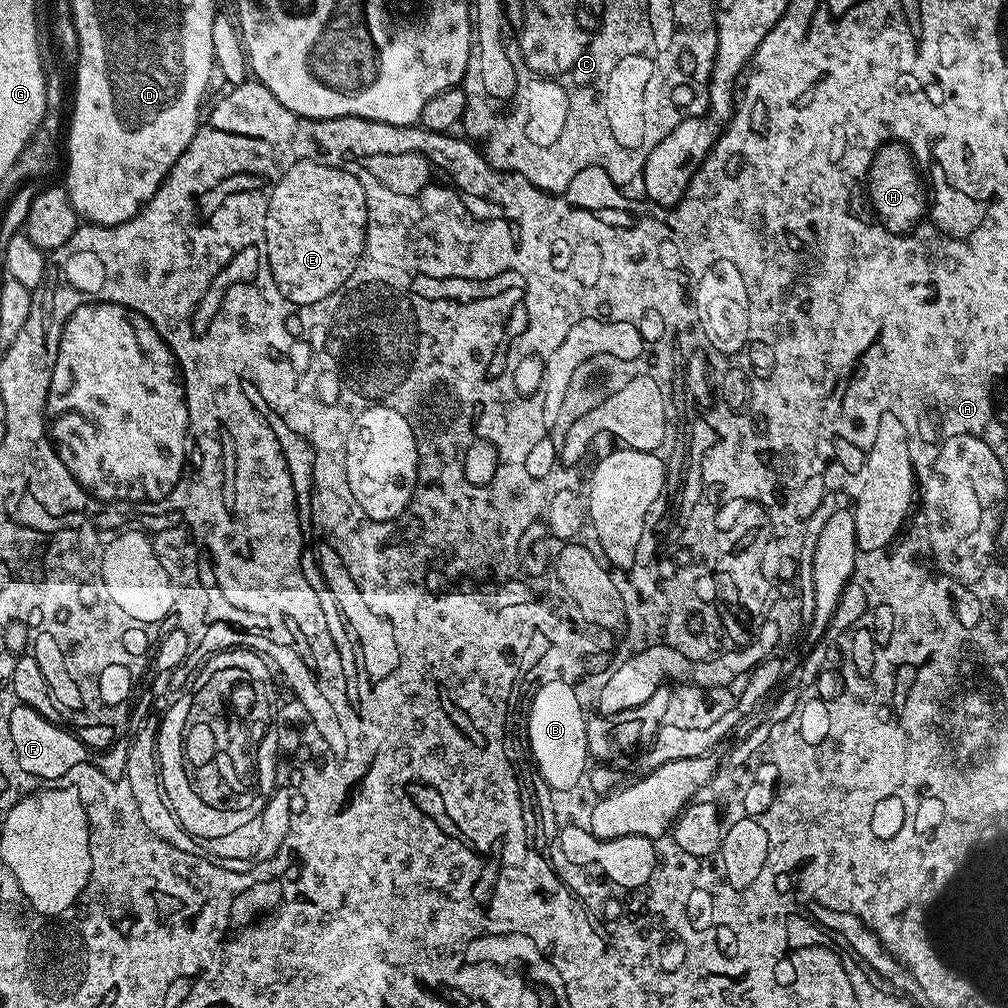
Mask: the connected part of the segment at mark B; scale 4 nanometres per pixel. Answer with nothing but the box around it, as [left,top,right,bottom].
[532,686,584,786]

